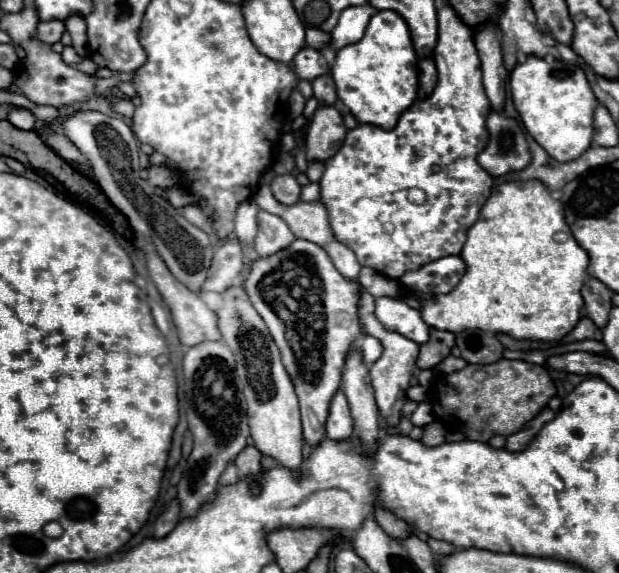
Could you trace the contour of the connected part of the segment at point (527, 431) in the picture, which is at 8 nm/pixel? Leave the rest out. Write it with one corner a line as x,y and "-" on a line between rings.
544,409
534,421
530,421
524,429
520,429
518,433
512,433
508,439
506,439
506,449
508,451
522,451
528,447
528,443
538,435
542,423
548,423
550,419
554,417
554,413
550,409

